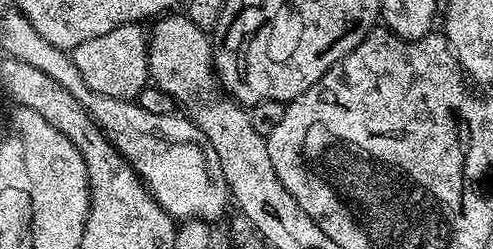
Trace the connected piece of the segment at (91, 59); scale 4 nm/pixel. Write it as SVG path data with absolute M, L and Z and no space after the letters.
M126 23L123 27L113 29L93 41L81 41L75 50L70 52L77 73L97 93L114 99L138 100L139 94L149 86L147 73L147 44L149 35L138 23Z

